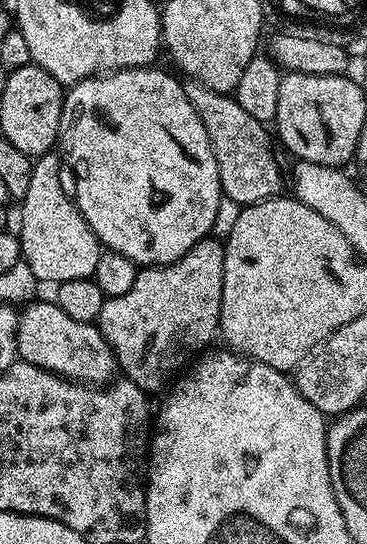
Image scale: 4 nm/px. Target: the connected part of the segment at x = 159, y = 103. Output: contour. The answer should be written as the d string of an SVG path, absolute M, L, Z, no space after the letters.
M159 66L120 68L117 72L90 76L80 84L70 85L63 98L57 148L70 175L71 172L75 175L74 202L106 251L125 254L125 258L140 266L172 264L177 262L177 258L193 250L197 242L208 239L212 235L211 227L219 216L219 200L221 201L217 158L213 158L213 146L209 142L209 134L205 134L205 126L201 126L201 118L197 118L197 110L193 110L193 102L189 102L182 83L178 79L175 81L169 73L162 72Z

